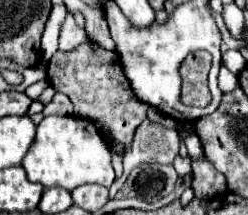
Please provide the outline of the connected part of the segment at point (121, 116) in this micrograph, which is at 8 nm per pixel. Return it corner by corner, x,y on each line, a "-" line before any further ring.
85,43
69,53
57,51
47,67
47,77
55,91
65,93
71,99
75,115
95,121
121,145
131,145
135,129
147,117
147,105
133,95
115,51
107,51
97,43

